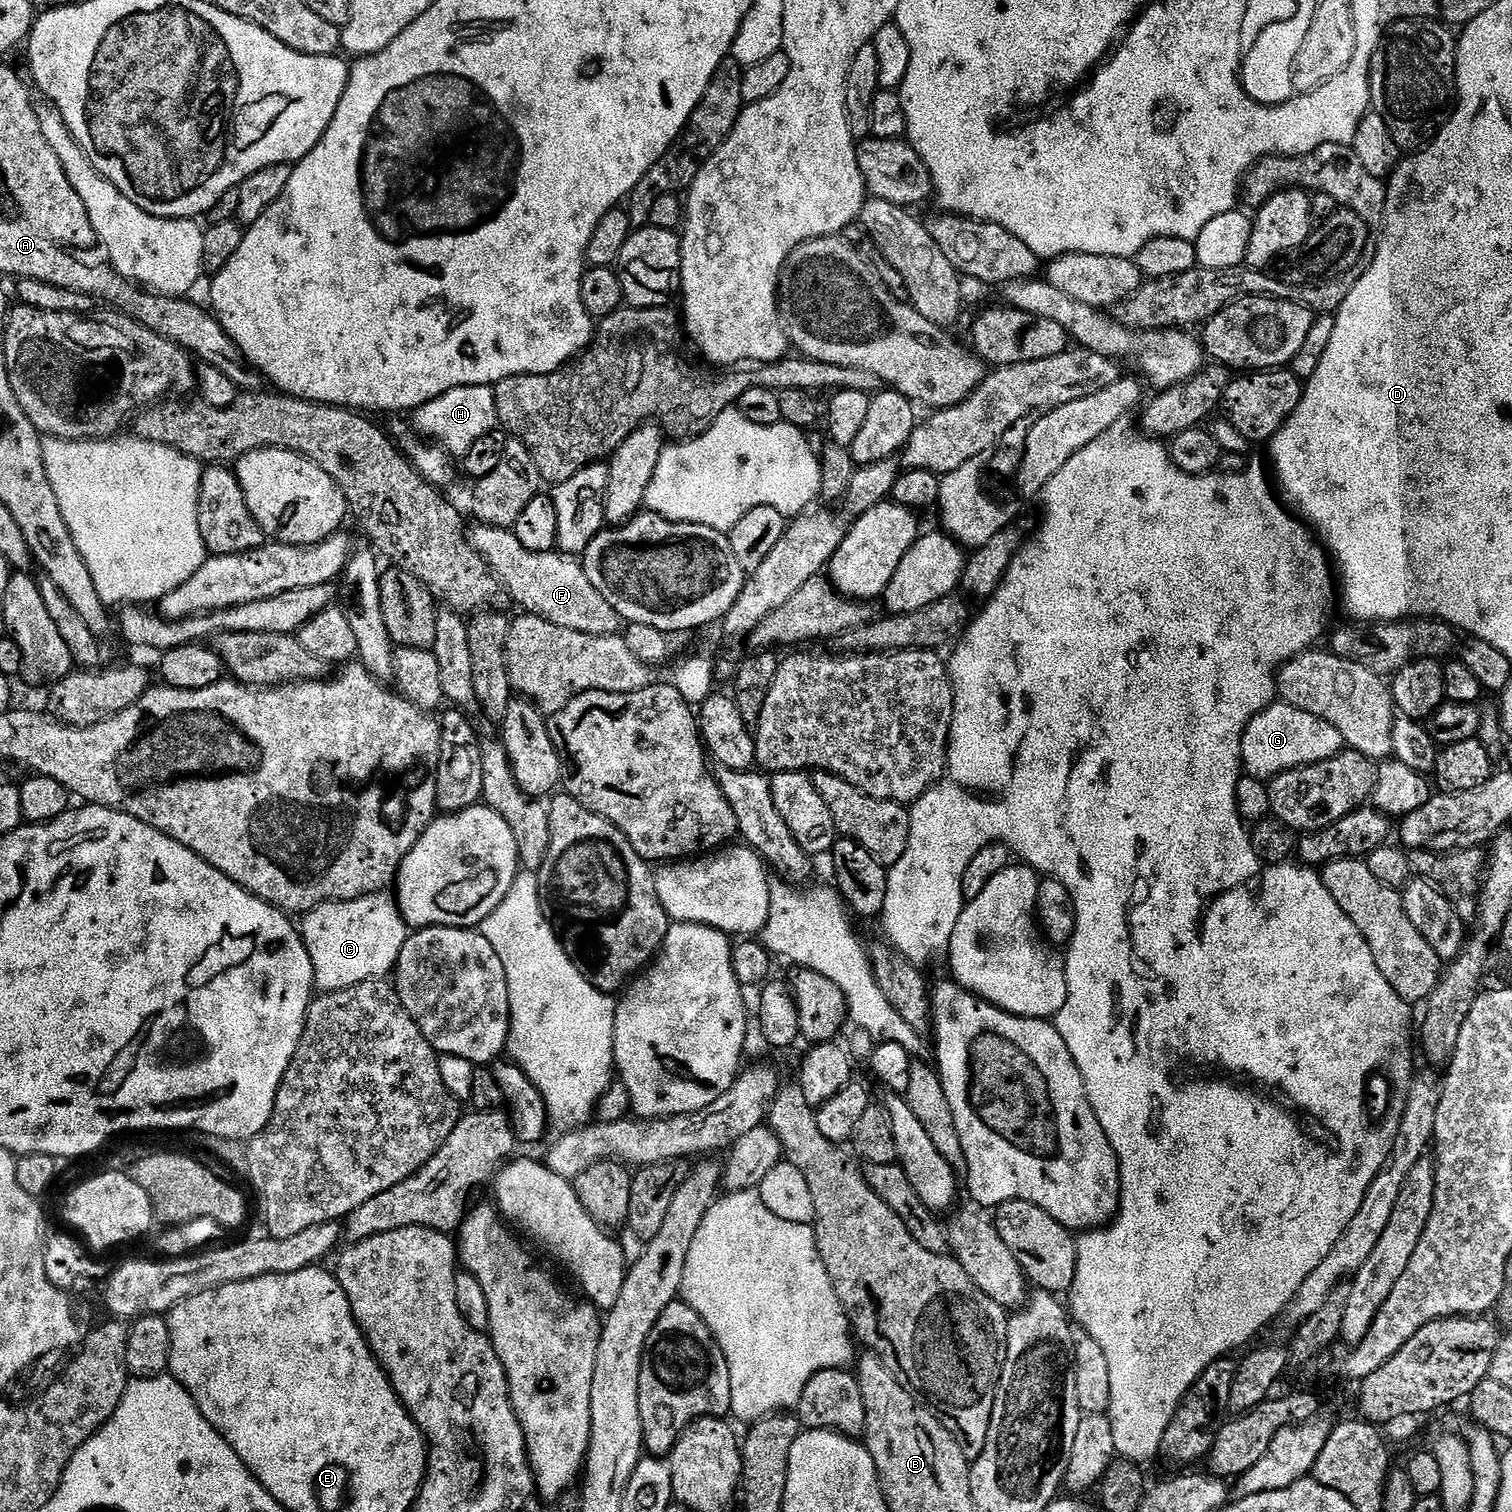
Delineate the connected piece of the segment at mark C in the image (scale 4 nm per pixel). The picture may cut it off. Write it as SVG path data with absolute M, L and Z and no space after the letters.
M387 891L374 896L363 896L357 900L337 900L330 904L320 904L303 917L302 935L304 944L316 971L315 987L321 993L340 992L367 980L387 977L395 969L410 935L410 925L400 910L399 903Z

